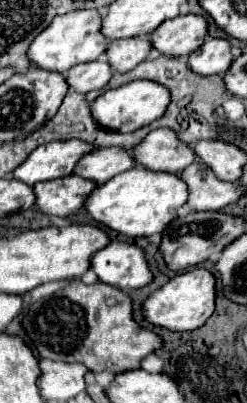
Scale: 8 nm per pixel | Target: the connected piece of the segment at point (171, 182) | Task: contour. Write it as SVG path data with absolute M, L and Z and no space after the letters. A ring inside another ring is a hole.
M133 167L119 173L105 185L99 185L89 193L83 211L99 225L109 227L127 237L149 237L161 233L171 221L171 209L179 209L187 203L187 185L169 173L153 173L145 167Z

